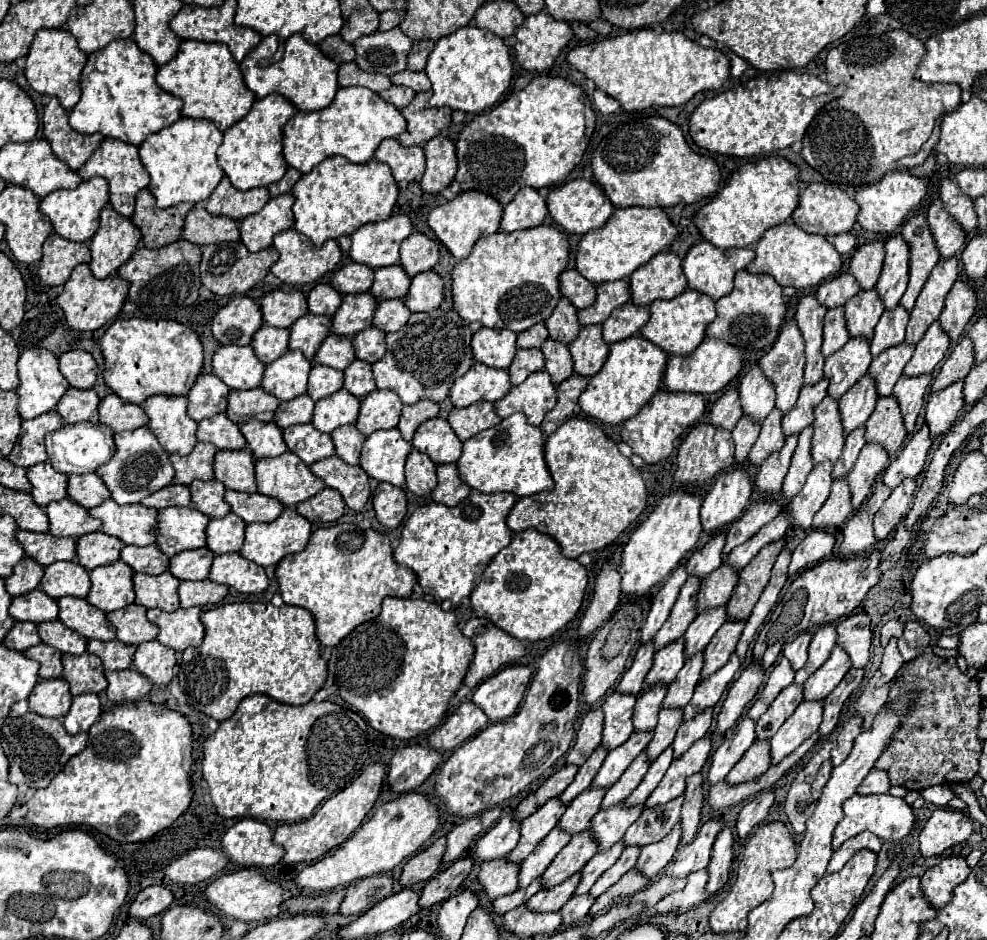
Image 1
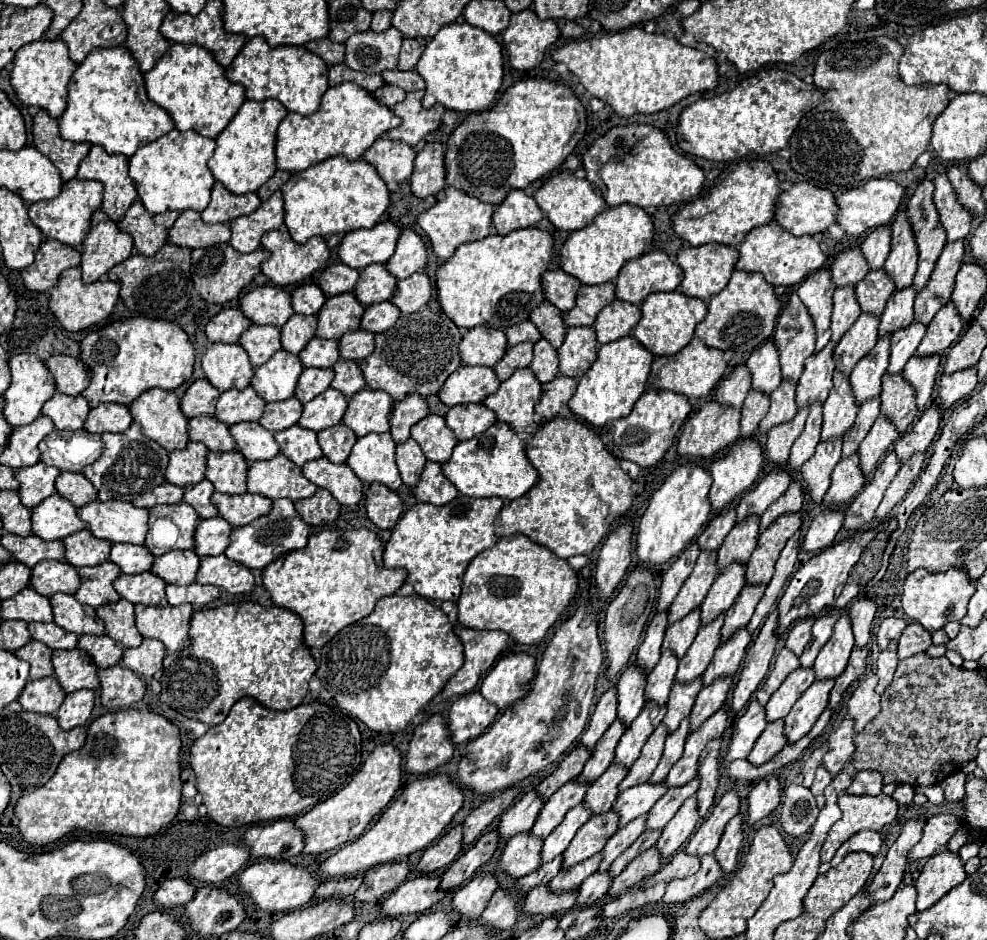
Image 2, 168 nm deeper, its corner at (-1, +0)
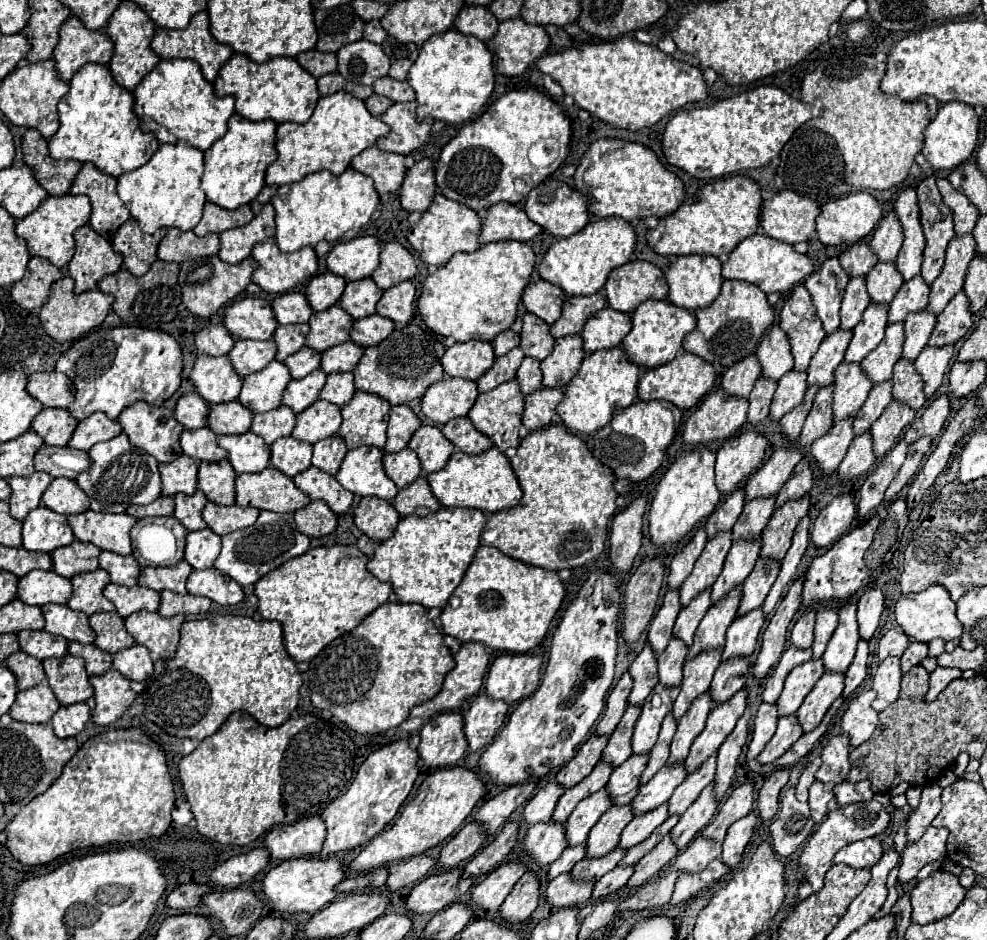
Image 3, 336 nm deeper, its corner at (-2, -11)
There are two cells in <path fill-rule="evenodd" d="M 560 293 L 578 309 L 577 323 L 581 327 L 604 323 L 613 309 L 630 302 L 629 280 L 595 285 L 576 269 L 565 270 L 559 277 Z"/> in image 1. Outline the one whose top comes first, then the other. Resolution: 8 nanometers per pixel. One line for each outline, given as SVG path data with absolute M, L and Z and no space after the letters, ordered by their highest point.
M576 269L565 270L559 277L560 293L578 310L592 305L596 298L595 283L582 277Z
M618 280L597 285L592 305L578 310L577 323L581 327L604 323L613 309L630 302L629 280Z

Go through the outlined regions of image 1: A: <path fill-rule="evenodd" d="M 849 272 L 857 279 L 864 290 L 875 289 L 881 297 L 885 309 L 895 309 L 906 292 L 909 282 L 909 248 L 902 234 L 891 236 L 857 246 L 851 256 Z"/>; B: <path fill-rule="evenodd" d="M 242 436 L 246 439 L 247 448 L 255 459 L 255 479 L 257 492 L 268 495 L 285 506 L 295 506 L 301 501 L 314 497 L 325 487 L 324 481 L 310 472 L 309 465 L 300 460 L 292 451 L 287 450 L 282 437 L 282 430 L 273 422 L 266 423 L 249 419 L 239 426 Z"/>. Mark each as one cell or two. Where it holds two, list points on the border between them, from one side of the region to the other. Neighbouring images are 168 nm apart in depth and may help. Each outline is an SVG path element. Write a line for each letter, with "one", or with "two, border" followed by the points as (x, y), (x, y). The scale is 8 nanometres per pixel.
A: two, border (885, 239), (883, 264), (875, 283), (876, 287)
B: two, border (287, 450), (276, 456), (257, 458), (255, 460)

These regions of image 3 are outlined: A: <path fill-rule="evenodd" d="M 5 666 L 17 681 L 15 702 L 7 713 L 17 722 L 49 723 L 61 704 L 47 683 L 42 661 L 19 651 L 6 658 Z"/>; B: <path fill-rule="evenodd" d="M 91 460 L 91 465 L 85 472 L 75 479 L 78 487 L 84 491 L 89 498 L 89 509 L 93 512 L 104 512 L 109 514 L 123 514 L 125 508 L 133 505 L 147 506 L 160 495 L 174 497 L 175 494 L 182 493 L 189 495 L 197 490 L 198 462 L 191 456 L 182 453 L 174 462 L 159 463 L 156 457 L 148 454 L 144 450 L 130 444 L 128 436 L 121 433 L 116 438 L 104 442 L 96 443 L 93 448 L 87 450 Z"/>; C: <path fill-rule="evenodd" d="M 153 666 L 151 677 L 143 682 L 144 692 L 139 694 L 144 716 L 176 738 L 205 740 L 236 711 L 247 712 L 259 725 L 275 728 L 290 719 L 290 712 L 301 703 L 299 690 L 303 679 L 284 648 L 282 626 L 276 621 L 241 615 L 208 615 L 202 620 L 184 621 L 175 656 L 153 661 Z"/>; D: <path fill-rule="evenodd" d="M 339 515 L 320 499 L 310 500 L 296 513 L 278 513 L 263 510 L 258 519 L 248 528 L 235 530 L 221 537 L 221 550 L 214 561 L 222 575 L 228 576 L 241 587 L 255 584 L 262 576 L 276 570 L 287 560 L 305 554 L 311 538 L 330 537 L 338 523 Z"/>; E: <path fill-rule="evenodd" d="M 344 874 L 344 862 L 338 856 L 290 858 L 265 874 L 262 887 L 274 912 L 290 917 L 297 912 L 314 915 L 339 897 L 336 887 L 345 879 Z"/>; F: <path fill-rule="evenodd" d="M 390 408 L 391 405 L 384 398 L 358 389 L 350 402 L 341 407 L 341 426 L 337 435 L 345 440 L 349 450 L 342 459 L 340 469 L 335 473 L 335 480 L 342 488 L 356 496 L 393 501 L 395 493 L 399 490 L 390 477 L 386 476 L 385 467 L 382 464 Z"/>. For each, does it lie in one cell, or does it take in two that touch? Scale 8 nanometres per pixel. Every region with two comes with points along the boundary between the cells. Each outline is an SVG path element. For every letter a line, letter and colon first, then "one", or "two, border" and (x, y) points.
A: two, border (46, 681), (42, 680), (36, 685), (17, 691)
B: two, border (159, 463), (157, 470), (159, 472), (161, 494)
C: one
D: two, border (294, 513), (295, 525), (310, 538)
E: one
F: two, border (349, 449), (358, 445), (366, 445), (382, 450)

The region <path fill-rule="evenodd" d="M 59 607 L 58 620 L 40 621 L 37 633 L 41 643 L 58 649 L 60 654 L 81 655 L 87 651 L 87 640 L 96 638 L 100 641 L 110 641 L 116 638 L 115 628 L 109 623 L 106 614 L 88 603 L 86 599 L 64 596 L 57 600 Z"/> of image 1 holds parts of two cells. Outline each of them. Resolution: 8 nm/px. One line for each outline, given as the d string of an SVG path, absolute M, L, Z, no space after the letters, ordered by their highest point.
M64 596L57 600L59 607L58 620L66 627L86 637L100 641L116 638L115 628L109 623L106 614L88 603L86 599Z
M40 621L37 633L41 643L58 649L60 654L81 655L87 651L86 637L69 629L62 621Z

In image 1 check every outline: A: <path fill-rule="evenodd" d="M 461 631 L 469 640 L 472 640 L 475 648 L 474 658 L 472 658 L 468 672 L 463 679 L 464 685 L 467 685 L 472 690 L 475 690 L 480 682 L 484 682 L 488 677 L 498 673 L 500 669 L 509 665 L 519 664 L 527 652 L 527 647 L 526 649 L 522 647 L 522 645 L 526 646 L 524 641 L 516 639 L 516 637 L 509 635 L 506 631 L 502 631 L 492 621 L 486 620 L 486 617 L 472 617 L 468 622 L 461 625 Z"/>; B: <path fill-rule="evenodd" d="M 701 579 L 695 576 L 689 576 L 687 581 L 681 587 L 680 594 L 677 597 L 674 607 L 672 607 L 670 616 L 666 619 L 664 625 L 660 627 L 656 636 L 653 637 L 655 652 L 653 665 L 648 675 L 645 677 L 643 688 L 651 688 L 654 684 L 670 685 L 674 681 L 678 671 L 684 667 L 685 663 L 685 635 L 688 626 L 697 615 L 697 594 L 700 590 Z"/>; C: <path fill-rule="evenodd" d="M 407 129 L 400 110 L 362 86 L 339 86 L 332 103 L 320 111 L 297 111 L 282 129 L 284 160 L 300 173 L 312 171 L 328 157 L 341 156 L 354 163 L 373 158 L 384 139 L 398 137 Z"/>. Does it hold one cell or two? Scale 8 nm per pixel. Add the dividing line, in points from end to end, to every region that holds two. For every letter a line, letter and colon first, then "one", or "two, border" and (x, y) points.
A: one
B: two, border (682, 636), (668, 643), (655, 650)
C: one

